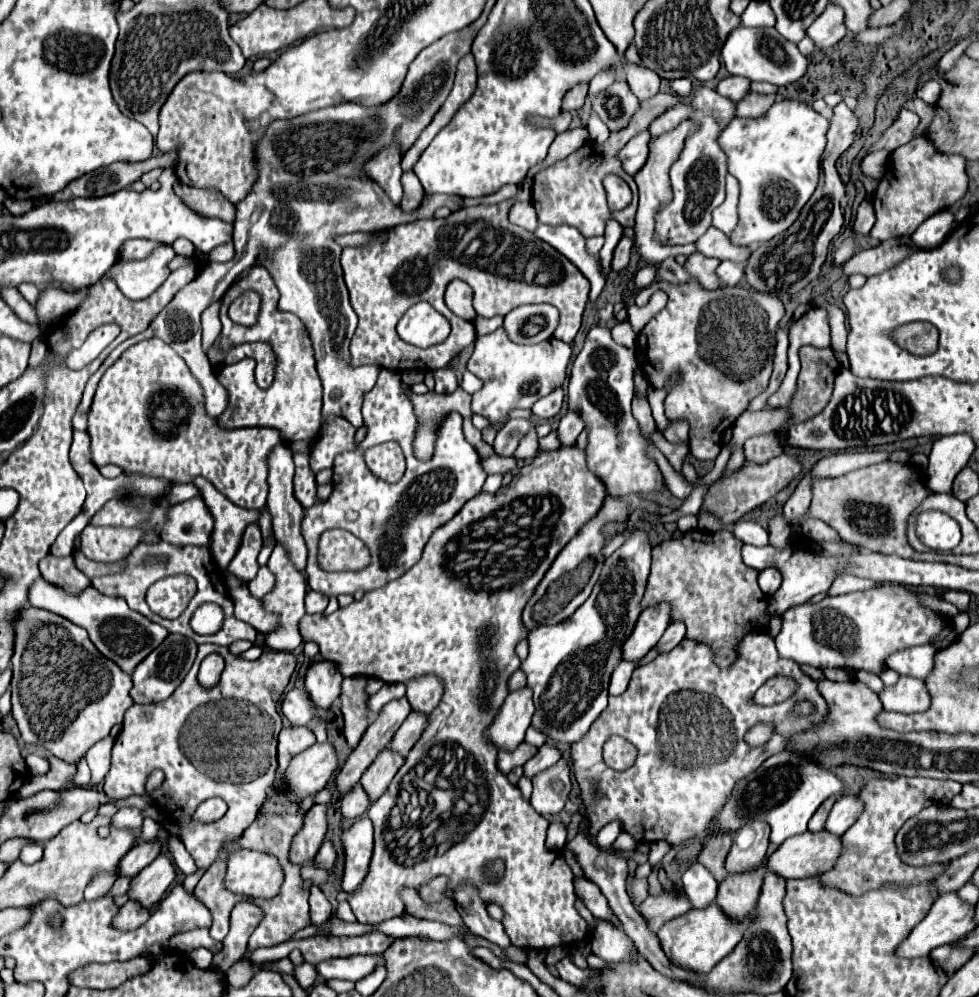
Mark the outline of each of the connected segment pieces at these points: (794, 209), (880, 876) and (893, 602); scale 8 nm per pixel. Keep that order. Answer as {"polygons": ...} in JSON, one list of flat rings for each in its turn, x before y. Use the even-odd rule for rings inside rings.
{"polygons":[[[797,100,775,102,763,120,739,120,733,118,719,136,719,146,727,154,727,172,739,180,739,224,729,236,733,244,749,246,755,242,767,242,777,234,783,234,799,216,801,208,811,198,819,180,819,162,827,144,829,120,815,112,811,106]],[[885,776,869,780,863,790,859,792,861,800,865,802,863,814,857,822,841,836,843,840,843,854,831,872,825,872,821,880,825,884,837,886,851,894,863,894,869,888,879,888,885,882,899,882,899,884,913,884,923,882,933,876,939,876,947,870,947,862,937,862,931,866,915,868,901,862,895,848,895,834,897,830,913,816,917,816,923,808,931,806,933,802,951,802,953,796,961,792,961,784,953,780,933,780,933,778,909,778,907,776]],[[881,584,879,588,865,590,865,592,851,592,843,596,829,596,821,602,805,602,799,606,791,606,783,614,783,626,781,632,775,638,777,650,783,658,795,660,797,664,811,664,815,668,831,666,831,668,853,668,853,670,869,670,879,672,885,668,883,660,887,654,899,650,899,648,911,648,919,644,931,642,931,638,947,624,943,618,929,608,923,608,915,594,903,586,887,586]]]}

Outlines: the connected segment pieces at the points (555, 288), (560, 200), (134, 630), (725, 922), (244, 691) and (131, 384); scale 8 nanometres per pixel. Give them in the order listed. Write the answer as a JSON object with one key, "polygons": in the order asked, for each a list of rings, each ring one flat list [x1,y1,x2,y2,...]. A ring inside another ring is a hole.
{"polygons":[[[529,178,519,184,519,190,513,198,503,200,501,204,479,204,451,212,447,218,399,224,391,230,391,236,385,244,345,248,341,254,341,266,353,310,359,316,359,326,351,339,351,364,377,364,397,372,427,372,441,368,451,360,451,356,473,344,473,324,457,318,443,302,443,292,455,278,467,282,473,288,473,308,477,316,483,318,505,316,519,304,553,304,559,310,559,323,553,336,571,344,581,326,589,284,587,278,579,276,579,270,563,254,547,246,533,232,509,222,511,206,525,200,531,200],[545,278,549,278,549,282],[421,300,427,300,451,322,449,338,423,350,403,342,395,332,399,318,407,312,407,308]],[[659,92,657,96,653,96,651,100,641,102,639,112,635,114,635,120,631,120,631,124,627,128,623,128,623,132,611,132,609,140,603,144,595,144,595,142,587,142,581,150,573,152,567,158,559,160,549,166,545,170,533,176,533,206,537,210,537,218,541,224,549,224,549,226,559,226,559,224,567,224,567,226,575,226,577,230,581,230,581,234,585,238,591,236,601,236,605,230,605,220,607,218,615,218,621,226,633,226,635,222,635,210,637,210,637,188,633,178,627,178,619,160,615,160,615,154,619,152,619,148,623,148,631,138,635,138,639,132,647,130,649,124,661,116,663,112,667,112,671,106,681,104,681,98,677,94,667,94,667,92],[607,174,617,174,619,178,627,178,625,182,629,184,631,192,633,192,633,202,619,210,619,212,611,212,607,206,607,198,605,198,605,190,603,190,603,178]],[[39,576,31,586,29,586,29,604,55,612,71,622,75,622,77,626,85,628,91,642,97,646,97,650,113,660,123,672,133,674,135,666,149,654,155,650,155,646,159,646,165,638,167,638,167,630,151,620,147,620,145,616,139,616,139,612,131,612,131,608,127,606,127,602,119,596,105,596,99,594,93,586,85,588,79,594,69,594,67,590,43,580,43,576]],[[711,902,703,910,693,908,687,914,665,922,659,928,657,936,661,940,663,952,669,956,671,962,677,962,679,966,691,968,695,972,711,972,711,968,715,968,719,960,723,960,727,954,733,952,733,948,741,942,743,934,747,932,753,920,755,920,755,910,751,912,751,916,747,916,747,920,735,920,727,916,717,902]],[[201,644,195,664,185,676,185,680,179,684,179,688,163,702,159,704,147,704,139,706,133,704,123,720,123,730,115,738,113,750,111,750,111,770,107,772,103,780,103,792,109,798,127,798,133,794,145,794,145,782,153,770,163,770,165,780,159,788,151,792,151,798,157,806,175,812,175,820,187,820,191,812,195,812,197,804,219,796,229,806,227,814,217,820,215,824,195,824,195,828,187,828,183,832,181,842,185,844,187,852,193,856,197,868,209,868,219,852,237,842,243,830,255,820,265,796,267,788,275,778,277,768,277,734,281,730,281,716,277,714,277,702,283,696,285,686,289,684,289,678,297,666,297,660,291,652,275,652,265,650,261,658,249,662,241,656,235,656,229,652,229,648,219,648,215,644],[209,654,221,654,225,658,225,670,221,674,221,680,211,690,205,690,197,684,197,668,201,660]],[[151,338,151,340,143,340,135,346,131,346,117,362,115,366,111,366,105,374,105,378,101,378,93,404,91,404,91,412,89,412,89,436,91,436,91,460,95,466,105,466,105,464,117,464,121,466,125,472,147,472,147,474,155,474,155,476,163,476,169,478,173,484,177,482,191,482,195,476,205,476,221,494,225,494,233,504,237,504,239,508,251,508,251,510,259,510,265,506,265,498,268,496,269,486,267,482,268,465,267,457,272,449,281,444,281,432,275,428,239,428,233,432,215,432,215,422,211,418,207,418,207,414,203,412,203,396,201,396,201,388,195,382,195,378,191,376,187,364,167,346,163,344,159,338]]]}

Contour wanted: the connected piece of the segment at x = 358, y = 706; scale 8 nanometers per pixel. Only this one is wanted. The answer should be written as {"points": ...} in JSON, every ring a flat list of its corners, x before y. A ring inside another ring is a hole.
{"points":[[365,676,343,678,341,684,341,712,345,718,345,740,351,748,355,748,367,730,367,694,365,694]]}

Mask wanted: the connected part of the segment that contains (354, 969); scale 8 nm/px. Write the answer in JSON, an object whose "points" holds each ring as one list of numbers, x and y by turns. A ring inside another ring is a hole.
{"points":[[353,956,353,958,331,958,315,964,317,974,321,980,361,980,369,972,373,972,375,964,381,960,381,956]]}

